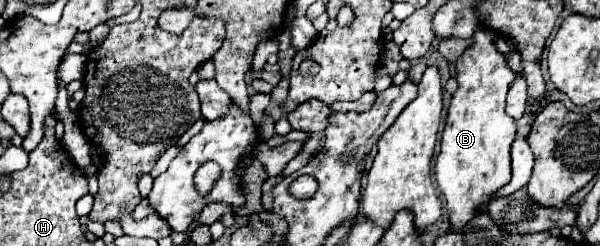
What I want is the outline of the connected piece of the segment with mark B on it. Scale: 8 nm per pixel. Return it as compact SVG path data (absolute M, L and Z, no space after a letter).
M474 32L474 46L468 48L456 62L458 90L448 108L446 128L442 132L442 146L436 158L436 180L446 198L448 218L452 230L462 230L512 178L510 146L516 136L516 120L504 112L506 94L516 78L508 68L504 54L500 54L486 32Z

